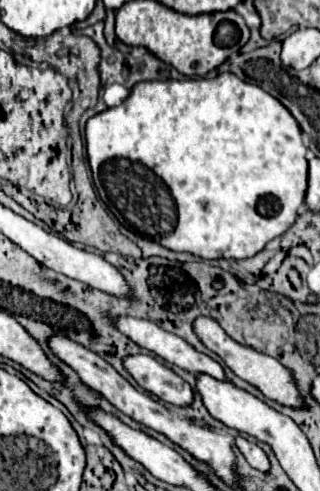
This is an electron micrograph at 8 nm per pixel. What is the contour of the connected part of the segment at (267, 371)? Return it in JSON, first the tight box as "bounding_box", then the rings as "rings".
{"bounding_box":[192,318,304,406],"rings":[[[194,318],[192,328],[194,328],[194,334],[202,340],[202,344],[204,344],[208,350],[212,350],[214,354],[218,354],[218,356],[224,360],[224,364],[226,364],[238,378],[242,378],[242,380],[250,382],[252,386],[256,386],[266,398],[272,398],[272,400],[276,400],[278,404],[286,404],[286,406],[302,406],[302,404],[304,404],[302,398],[300,398],[300,394],[298,394],[298,390],[296,390],[296,384],[294,384],[294,380],[292,380],[290,370],[286,370],[276,358],[266,356],[266,354],[262,354],[262,352],[256,352],[254,348],[248,348],[248,346],[244,346],[244,344],[238,344],[236,340],[232,340],[232,338],[224,332],[224,328],[222,328],[214,318]]]}

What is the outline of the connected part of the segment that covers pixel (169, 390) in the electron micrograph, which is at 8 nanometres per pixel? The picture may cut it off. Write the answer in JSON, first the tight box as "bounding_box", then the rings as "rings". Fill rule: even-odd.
{"bounding_box":[124,354,192,406],"rings":[[[130,354],[124,358],[124,368],[140,388],[158,396],[164,402],[186,406],[192,402],[192,388],[170,368],[146,354]]]}

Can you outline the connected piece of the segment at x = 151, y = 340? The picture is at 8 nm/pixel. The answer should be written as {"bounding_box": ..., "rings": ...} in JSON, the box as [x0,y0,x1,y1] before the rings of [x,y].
{"bounding_box":[114,316,226,380],"rings":[[[122,316],[122,318],[116,318],[114,324],[118,326],[118,330],[122,334],[126,334],[138,346],[154,352],[156,356],[164,358],[166,362],[172,362],[192,374],[206,372],[206,374],[214,376],[216,380],[226,380],[224,370],[218,362],[214,362],[212,358],[208,358],[202,352],[196,352],[180,336],[166,332],[164,328],[156,326],[152,320]]]}

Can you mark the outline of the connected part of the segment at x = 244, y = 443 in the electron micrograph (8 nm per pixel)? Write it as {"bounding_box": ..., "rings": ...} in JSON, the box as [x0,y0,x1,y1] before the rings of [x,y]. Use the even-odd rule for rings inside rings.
{"bounding_box":[234,436,270,472],"rings":[[[236,436],[234,440],[236,440],[238,450],[244,454],[244,458],[248,460],[250,466],[254,466],[254,468],[260,470],[260,472],[268,472],[268,470],[270,470],[270,462],[268,462],[266,454],[262,452],[262,448],[258,448],[254,442],[248,442],[248,440],[242,438],[242,436]]]}

